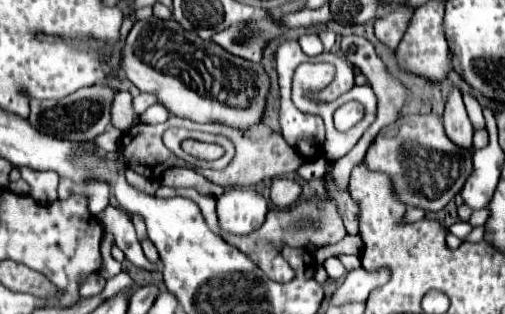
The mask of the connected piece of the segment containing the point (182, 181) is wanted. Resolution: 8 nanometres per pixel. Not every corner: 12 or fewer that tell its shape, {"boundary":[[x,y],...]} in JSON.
{"boundary":[[188,167],[170,169],[172,187],[194,187],[212,197],[224,187]]}

